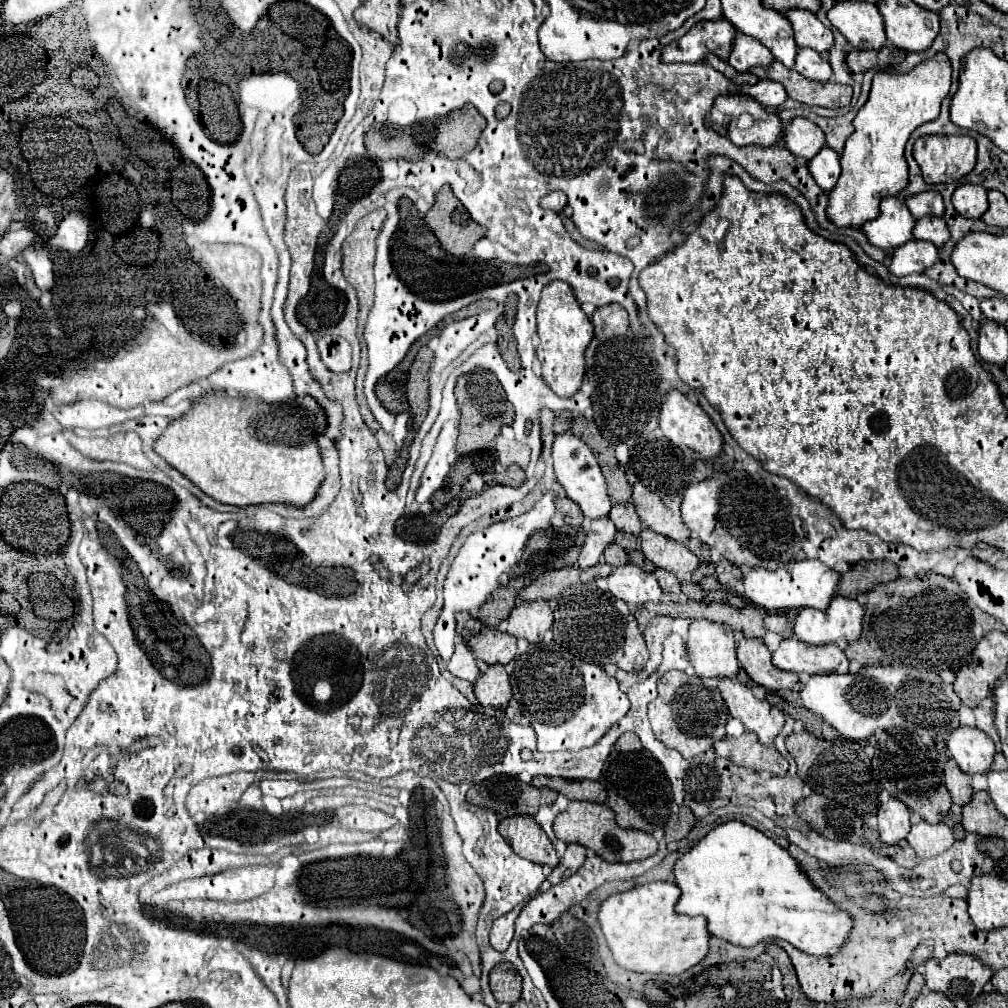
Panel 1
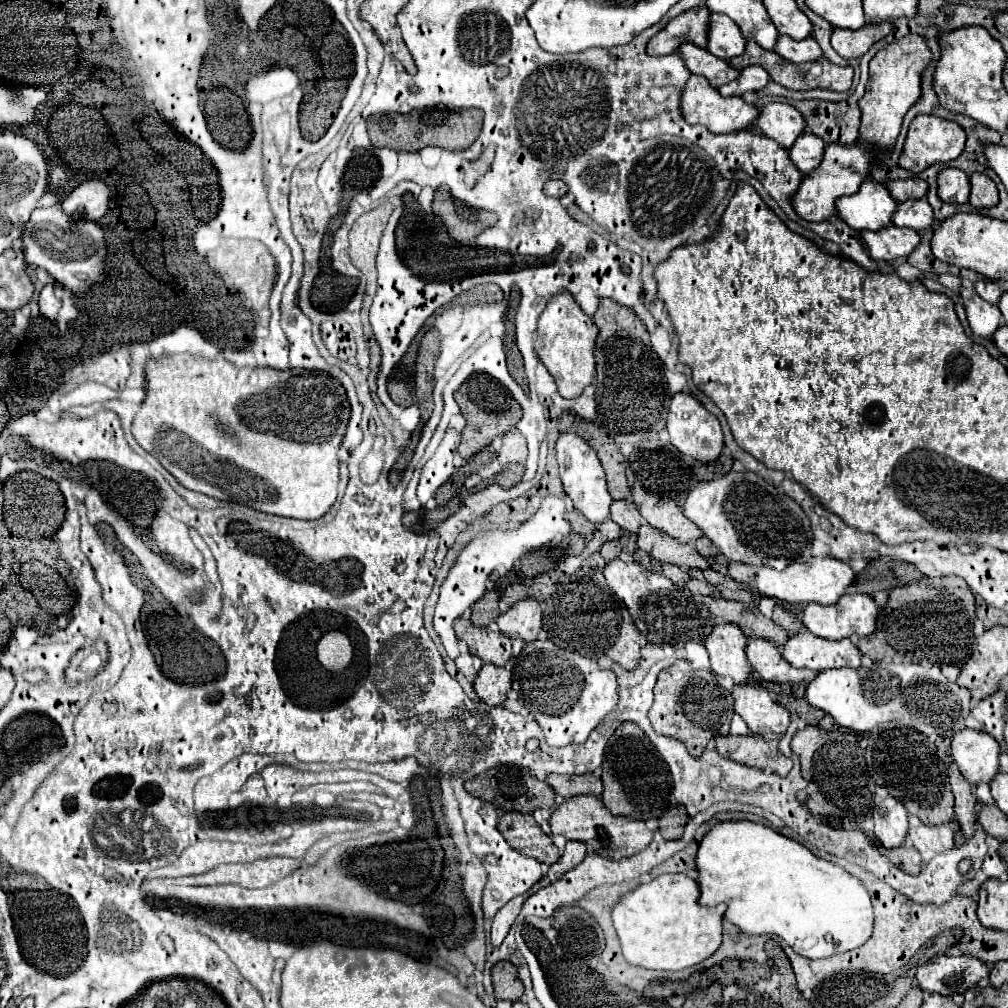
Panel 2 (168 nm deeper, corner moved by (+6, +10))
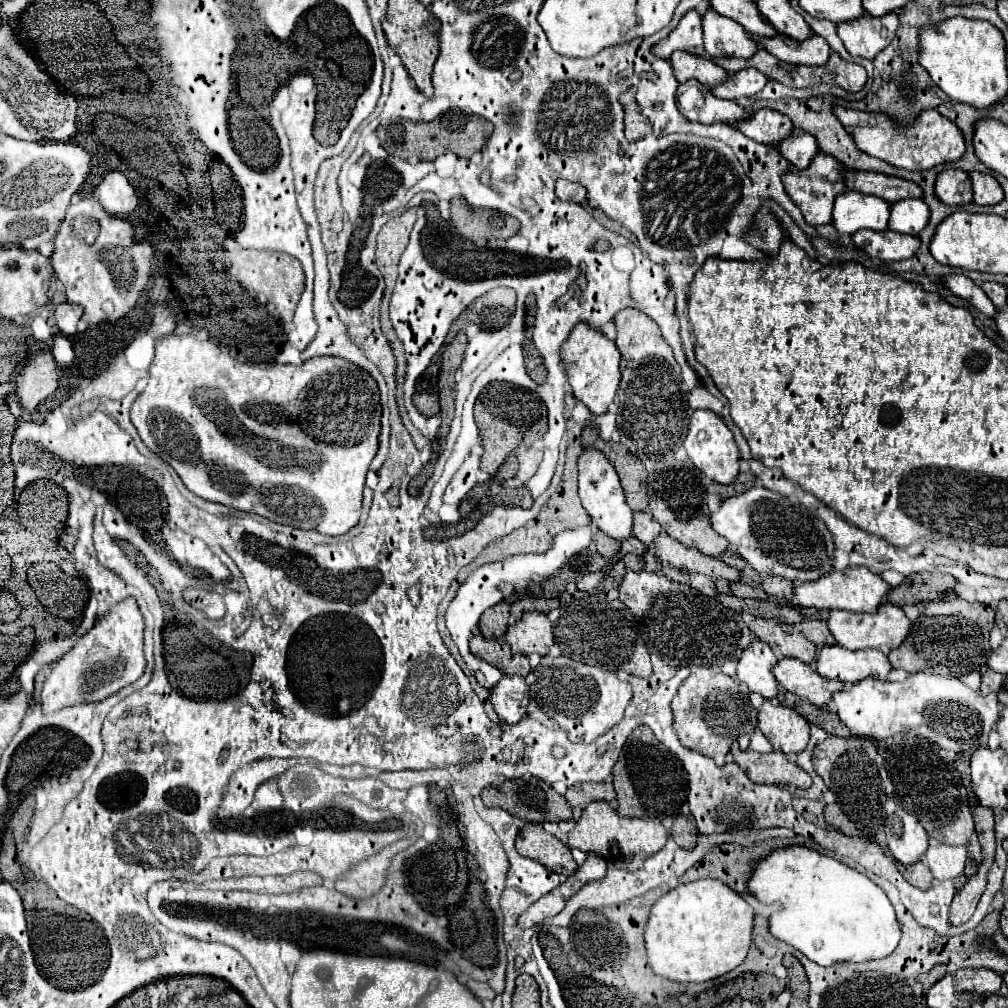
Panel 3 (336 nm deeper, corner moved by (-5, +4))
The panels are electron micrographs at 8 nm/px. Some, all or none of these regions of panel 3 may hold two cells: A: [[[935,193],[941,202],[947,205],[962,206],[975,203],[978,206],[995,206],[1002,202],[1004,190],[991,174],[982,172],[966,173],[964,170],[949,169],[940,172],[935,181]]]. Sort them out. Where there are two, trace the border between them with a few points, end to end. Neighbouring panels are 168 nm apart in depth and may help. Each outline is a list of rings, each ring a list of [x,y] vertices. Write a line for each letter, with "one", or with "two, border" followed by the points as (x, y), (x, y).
A: two, border (969, 173), (972, 188), (973, 202)

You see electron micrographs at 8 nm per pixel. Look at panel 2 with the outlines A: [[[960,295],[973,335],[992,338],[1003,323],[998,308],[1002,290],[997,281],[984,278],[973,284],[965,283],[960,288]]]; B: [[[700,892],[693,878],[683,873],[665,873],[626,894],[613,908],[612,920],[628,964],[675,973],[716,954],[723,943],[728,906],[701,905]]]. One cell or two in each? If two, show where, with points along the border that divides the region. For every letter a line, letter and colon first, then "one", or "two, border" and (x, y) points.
A: two, border (973, 284), (974, 290), (983, 300), (997, 305)
B: one

